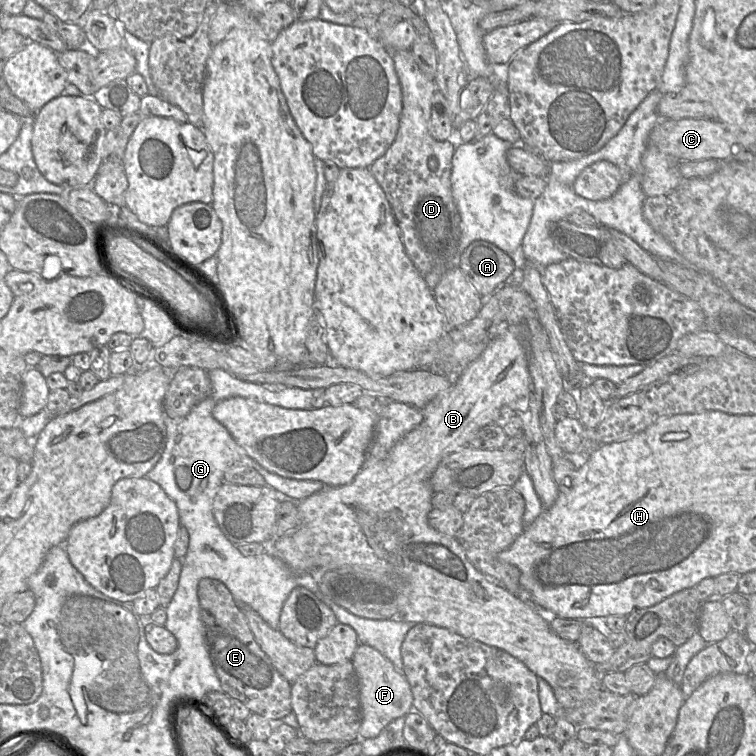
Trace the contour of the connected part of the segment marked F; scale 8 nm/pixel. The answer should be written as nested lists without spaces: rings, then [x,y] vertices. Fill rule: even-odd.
[[[359,644],[352,656],[351,663],[359,681],[362,709],[359,739],[374,738],[378,736],[391,721],[399,717],[405,717],[413,709],[412,691],[403,671],[397,671],[392,662],[370,646]]]

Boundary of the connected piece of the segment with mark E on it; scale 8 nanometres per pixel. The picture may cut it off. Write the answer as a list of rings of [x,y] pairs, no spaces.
[[[203,578],[197,590],[205,642],[222,691],[232,700],[241,701],[252,713],[277,720],[292,712],[292,684],[275,669],[256,642],[241,605],[219,580]]]

